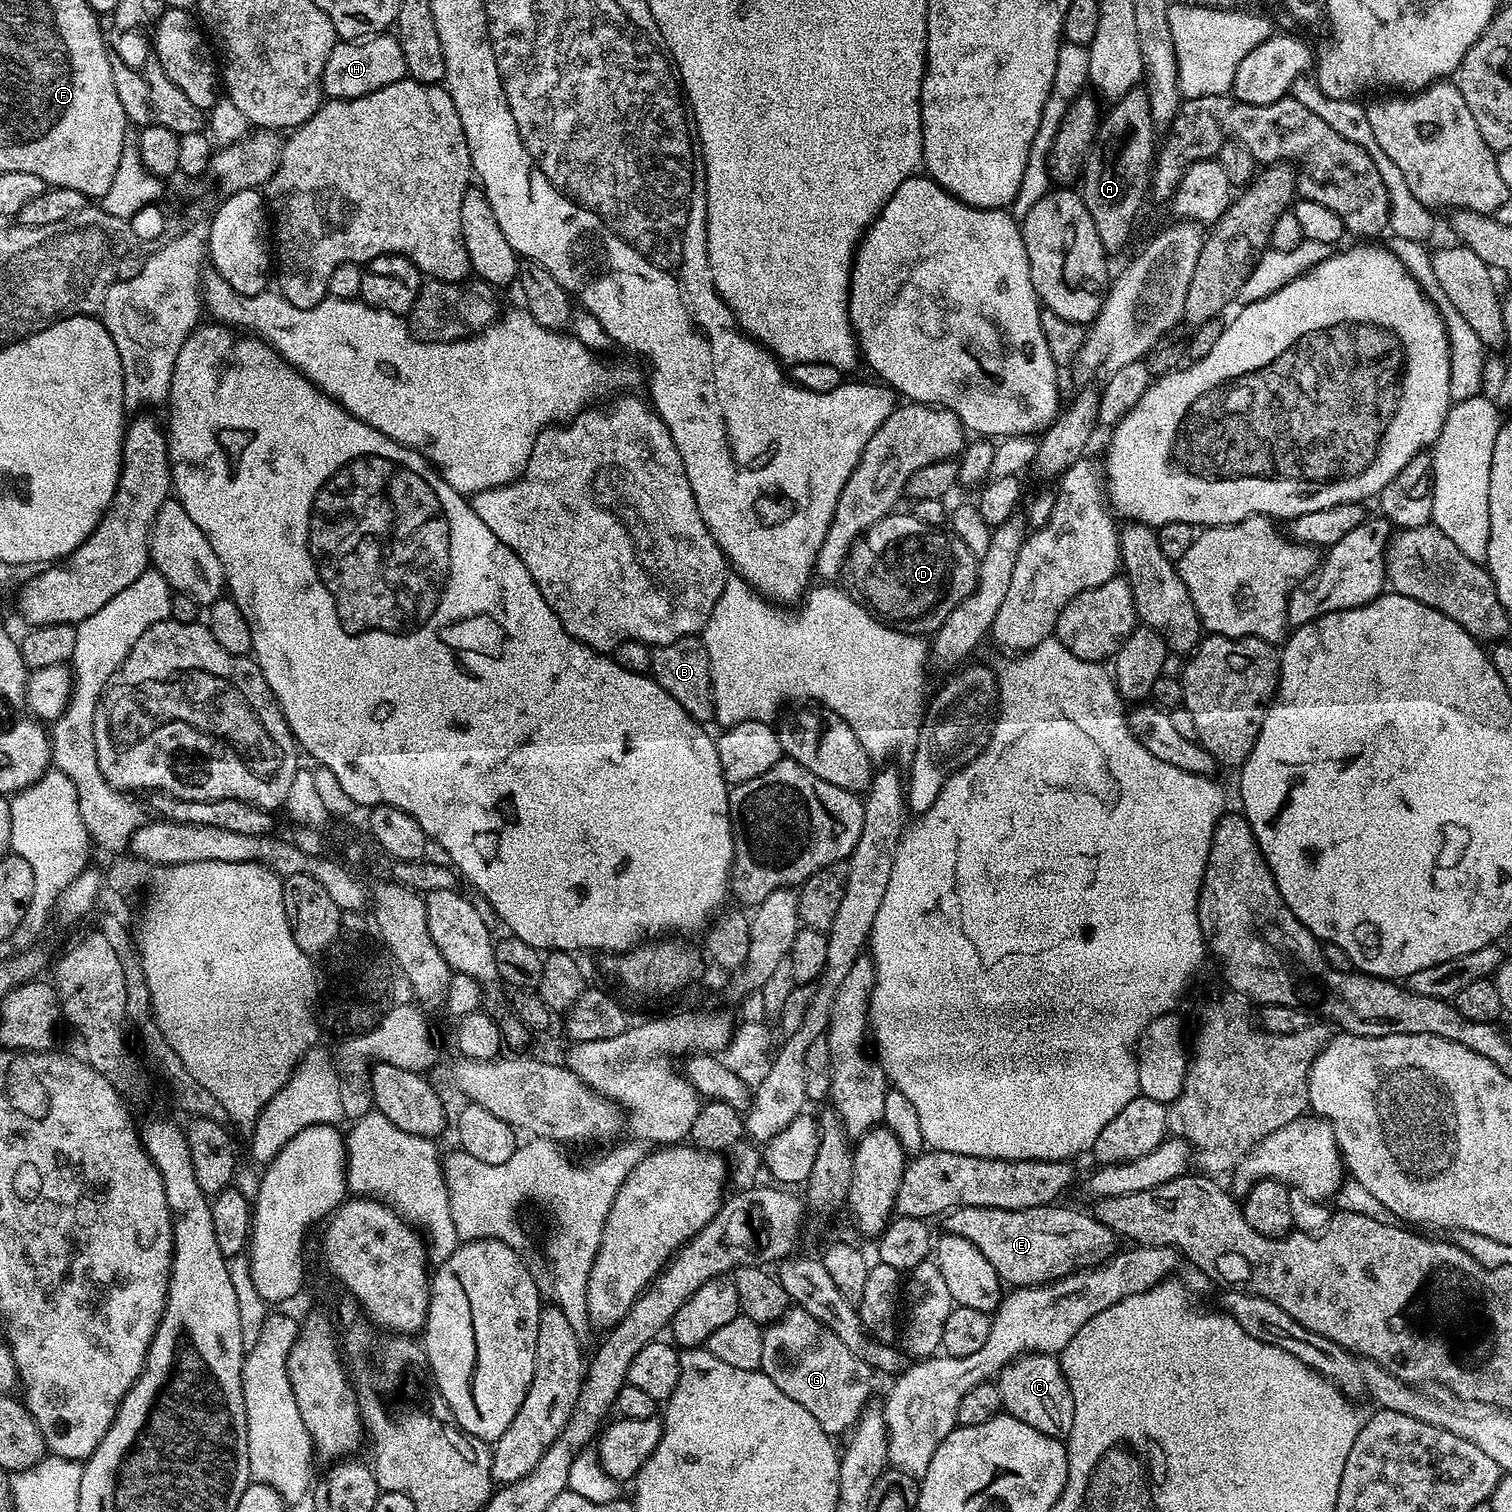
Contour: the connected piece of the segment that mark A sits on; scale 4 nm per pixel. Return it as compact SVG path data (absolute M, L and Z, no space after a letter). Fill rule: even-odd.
M1143 87L1131 88L1110 108L1098 125L1094 147L1083 161L1078 191L1086 210L1090 210L1094 230L1098 230L1098 242L1102 242L1105 253L1113 254L1127 246L1136 215L1144 204L1144 192L1146 196L1149 191L1158 128L1151 118L1150 102Z

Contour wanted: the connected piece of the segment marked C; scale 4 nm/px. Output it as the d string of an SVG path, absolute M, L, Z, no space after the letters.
M1025 1352L1002 1369L998 1383L1007 1415L1026 1422L1026 1426L1034 1426L1034 1430L1047 1436L1068 1437L1074 1426L1074 1398L1055 1355Z

